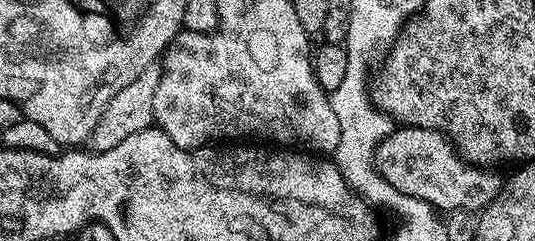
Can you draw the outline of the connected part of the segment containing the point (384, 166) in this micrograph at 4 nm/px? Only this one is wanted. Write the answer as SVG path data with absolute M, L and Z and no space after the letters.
M396 126L375 151L375 168L393 189L425 201L440 213L459 210L478 213L490 205L504 184L501 175L499 179L495 172L498 170L467 162L447 136L424 127Z

